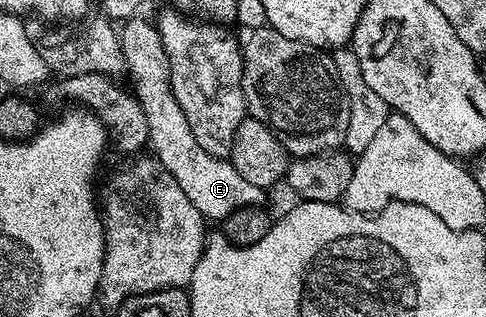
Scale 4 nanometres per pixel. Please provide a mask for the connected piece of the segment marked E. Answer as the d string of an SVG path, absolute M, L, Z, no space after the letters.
M133 17L119 28L121 51L125 55L127 74L132 75L131 88L149 123L148 144L151 154L178 181L182 193L190 197L190 205L198 209L205 220L223 221L230 213L243 207L259 207L265 201L265 188L246 181L227 158L206 153L198 145L198 137L190 133L190 121L182 113L182 105L174 97L170 85L170 61L166 61L166 49L162 49L162 37L156 31L155 22L148 23L141 17Z

